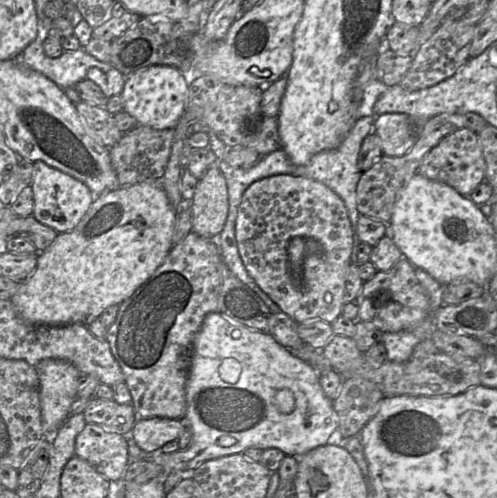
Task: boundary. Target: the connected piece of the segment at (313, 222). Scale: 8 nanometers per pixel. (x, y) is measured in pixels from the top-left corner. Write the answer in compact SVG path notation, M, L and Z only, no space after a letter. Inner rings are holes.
M278 174L252 183L244 192L239 205L235 224L235 235L239 254L248 274L257 285L279 306L281 312L289 315L297 323L312 320L324 320L331 323L341 315L344 299L345 282L351 264L352 230L348 212L341 198L323 183L301 176Z

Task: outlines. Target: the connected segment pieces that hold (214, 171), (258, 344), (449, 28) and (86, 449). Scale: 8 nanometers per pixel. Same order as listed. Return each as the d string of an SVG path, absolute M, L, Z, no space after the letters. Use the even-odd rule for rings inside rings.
M218 162L197 182L191 201L192 231L217 239L224 228L228 207L227 184Z
M220 312L208 313L194 339L191 367L186 383L187 411L185 421L192 431L192 442L185 450L151 453L150 460L160 465L163 476L172 472L194 471L207 460L231 454L243 454L249 448L277 448L285 455L301 457L319 446L327 444L339 426L339 417L333 401L324 393L319 372L309 363L296 357L280 345L269 332L259 332L228 318ZM289 389L295 397L295 408L290 413L280 412L276 393Z
M444 19L432 36L418 48L410 69L399 85L405 90L416 91L436 85L453 76L470 59L474 33L475 25L467 25L462 20Z
M87 423L75 440L75 456L91 465L109 481L123 479L130 462L125 435Z

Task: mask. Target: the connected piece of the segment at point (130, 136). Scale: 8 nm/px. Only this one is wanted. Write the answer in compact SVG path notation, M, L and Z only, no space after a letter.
M141 125L124 133L119 142L109 149L111 164L120 187L149 179L161 180L168 164L174 135L175 128L157 130Z

